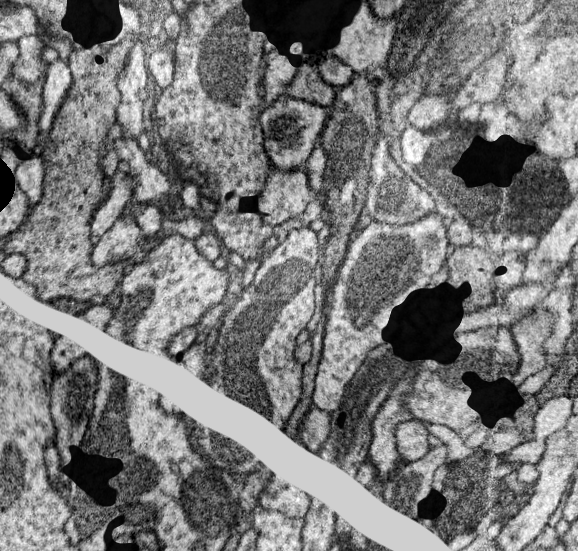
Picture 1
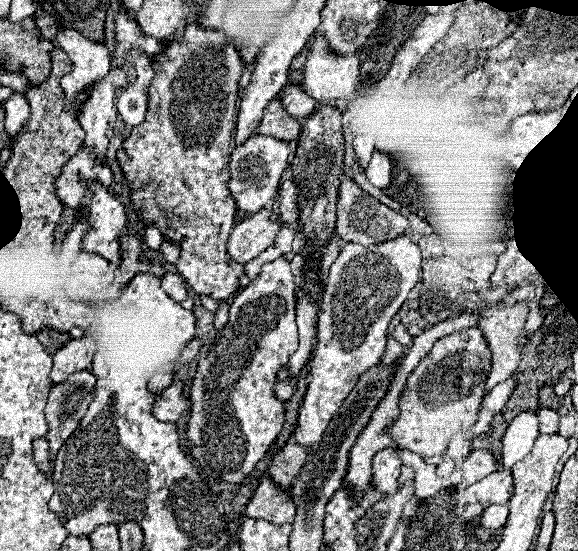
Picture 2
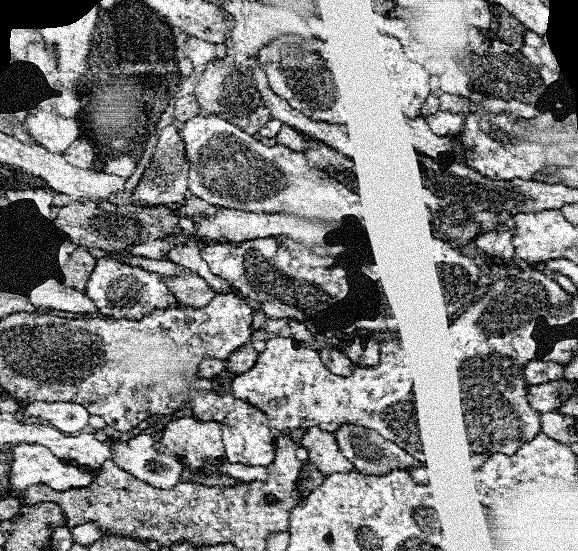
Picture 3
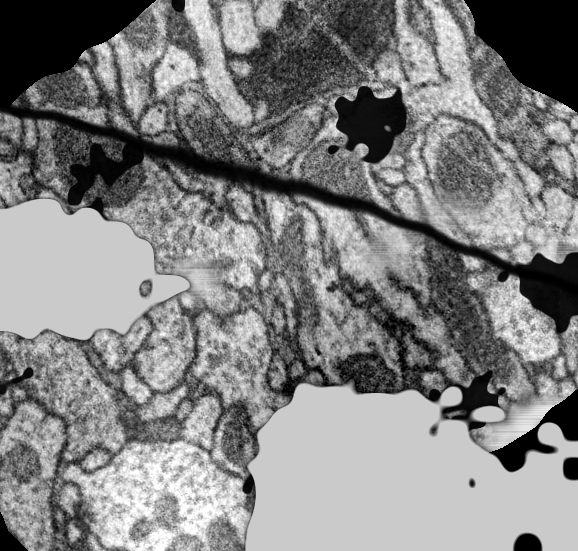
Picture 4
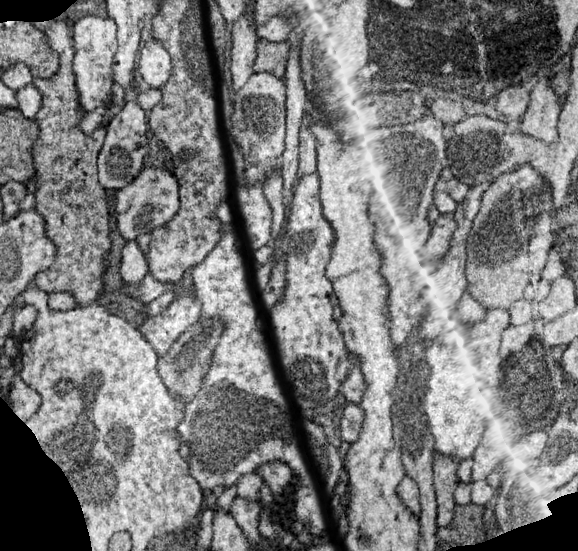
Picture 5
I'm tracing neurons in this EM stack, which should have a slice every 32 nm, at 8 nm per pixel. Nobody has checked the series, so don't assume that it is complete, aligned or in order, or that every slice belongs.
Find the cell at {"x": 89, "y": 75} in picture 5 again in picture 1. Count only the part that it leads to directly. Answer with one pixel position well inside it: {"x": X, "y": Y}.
{"x": 127, "y": 20}

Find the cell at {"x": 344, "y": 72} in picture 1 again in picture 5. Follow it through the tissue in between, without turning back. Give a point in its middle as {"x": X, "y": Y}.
{"x": 278, "y": 29}

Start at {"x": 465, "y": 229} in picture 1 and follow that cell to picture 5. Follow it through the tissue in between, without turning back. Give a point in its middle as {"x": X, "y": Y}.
{"x": 451, "y": 113}

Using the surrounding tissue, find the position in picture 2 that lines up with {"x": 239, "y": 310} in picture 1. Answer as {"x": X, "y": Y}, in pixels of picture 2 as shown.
{"x": 214, "y": 346}

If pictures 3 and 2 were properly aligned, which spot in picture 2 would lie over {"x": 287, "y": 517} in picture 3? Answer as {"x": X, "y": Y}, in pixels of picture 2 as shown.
{"x": 13, "y": 310}

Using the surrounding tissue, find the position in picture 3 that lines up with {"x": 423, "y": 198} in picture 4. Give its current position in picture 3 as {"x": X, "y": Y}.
{"x": 301, "y": 124}

